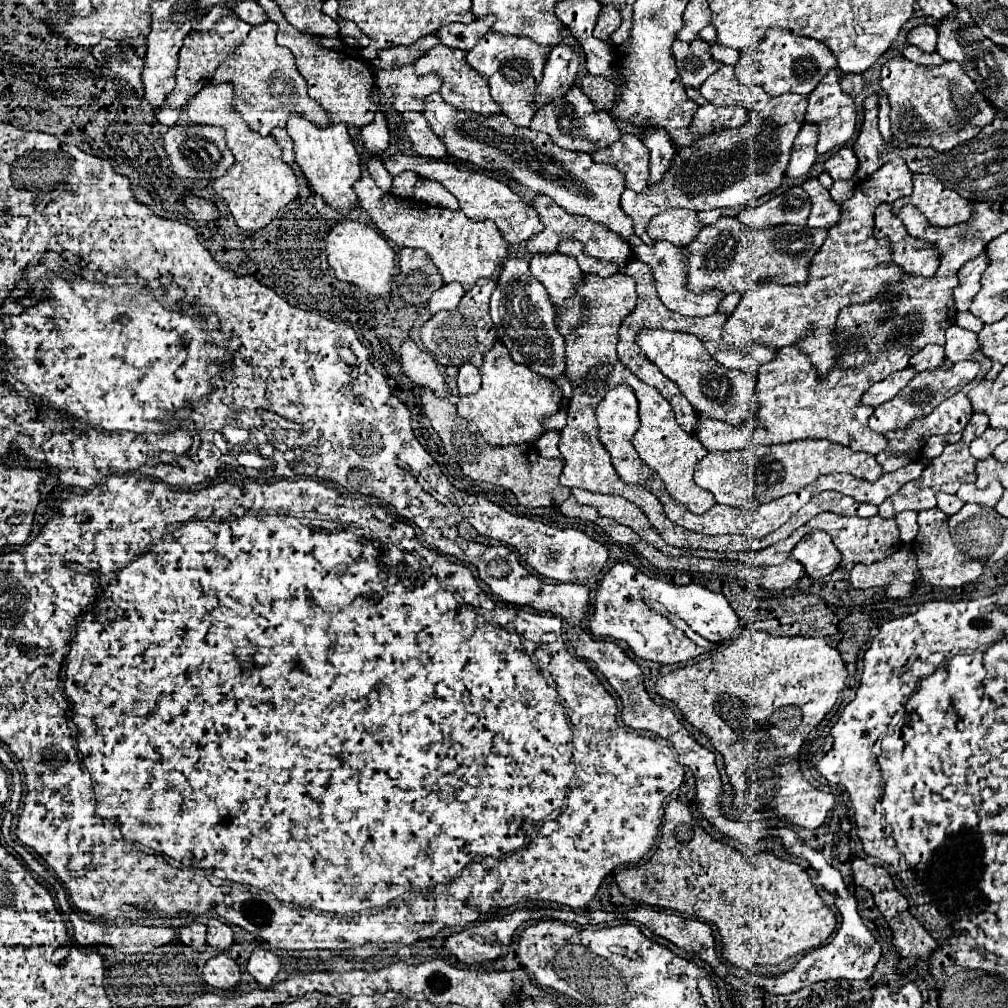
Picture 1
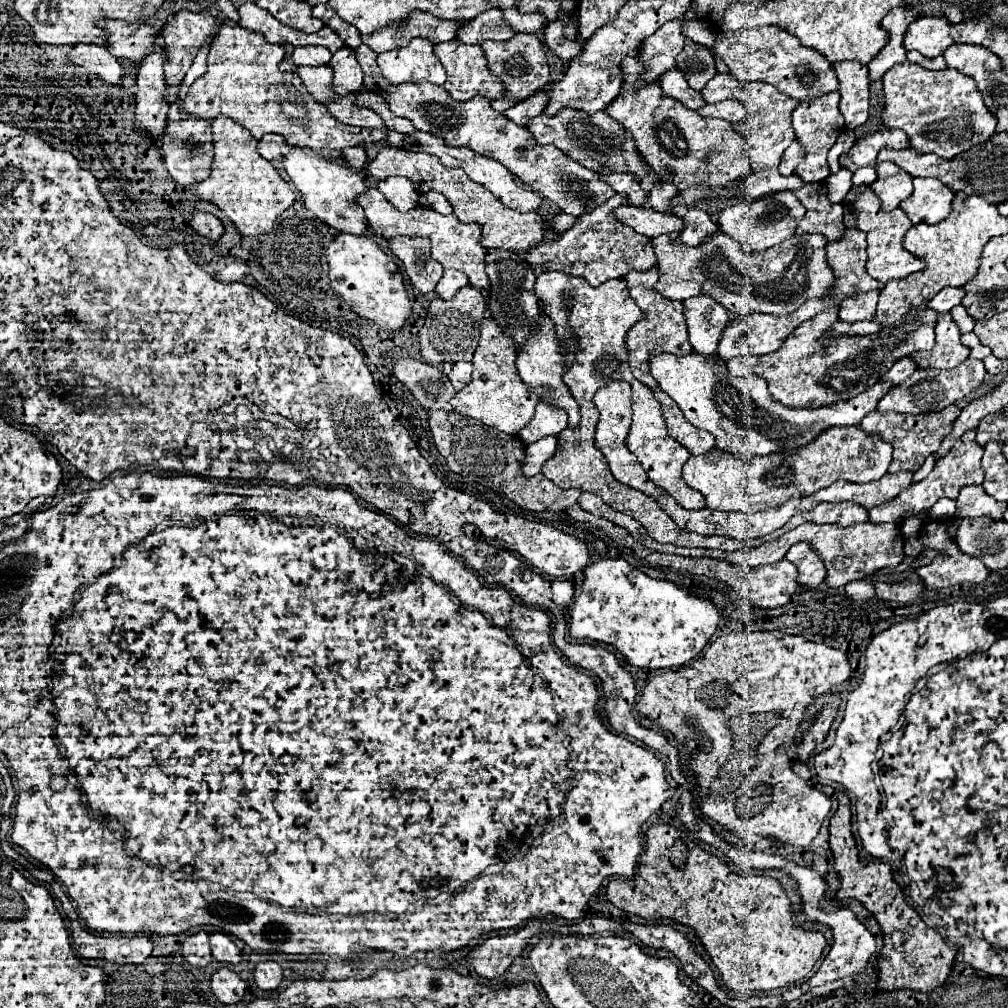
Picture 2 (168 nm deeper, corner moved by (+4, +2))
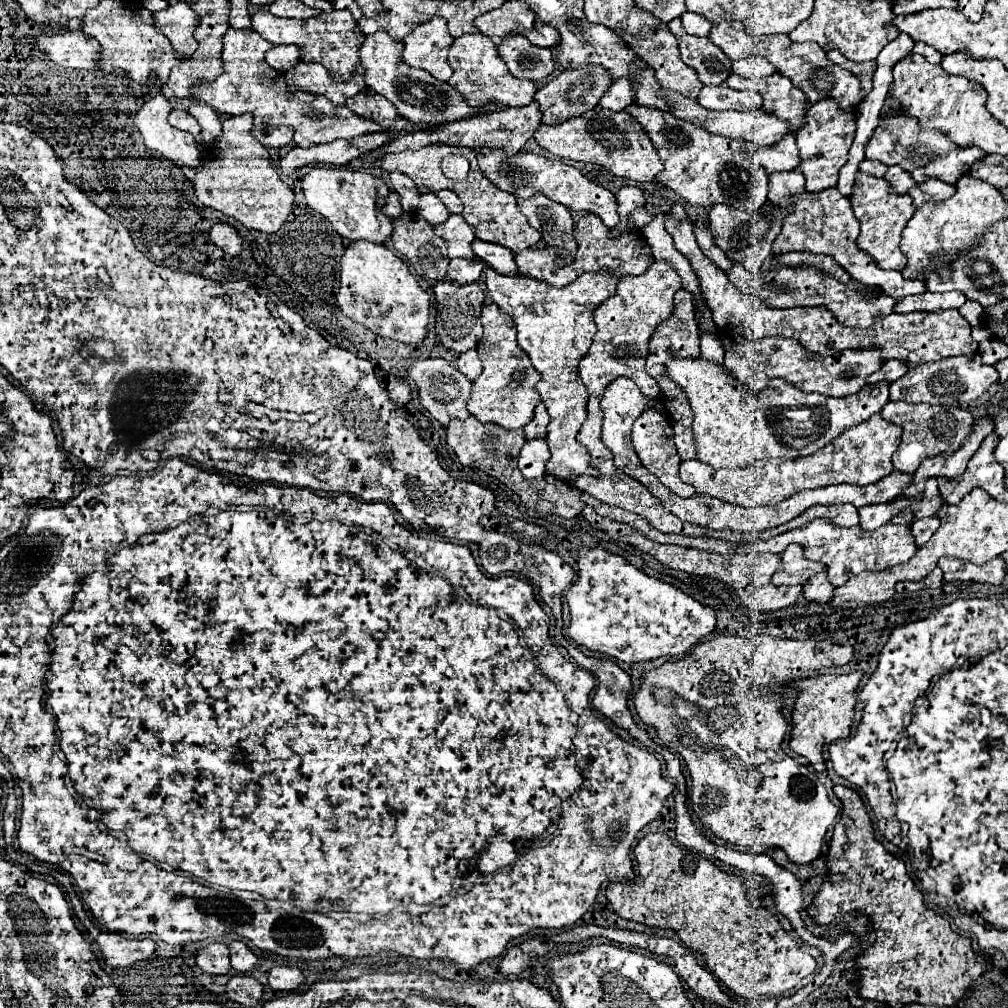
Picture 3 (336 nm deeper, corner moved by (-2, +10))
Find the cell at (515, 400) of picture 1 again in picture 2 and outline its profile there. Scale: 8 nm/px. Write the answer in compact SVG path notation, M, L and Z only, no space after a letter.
M491 318L483 320L479 346L473 354L473 380L453 396L451 400L453 410L463 416L481 420L483 424L495 430L517 436L533 418L535 404L541 400L541 396L549 394L551 390L545 386L539 388L525 386L525 382L519 378L515 360L517 360L517 348L513 340L509 340L509 336L501 332L501 326L497 326L495 320Z

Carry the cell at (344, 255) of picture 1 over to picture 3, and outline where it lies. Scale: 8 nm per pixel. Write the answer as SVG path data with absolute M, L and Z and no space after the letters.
M353 242L341 258L337 304L347 318L367 326L381 338L421 344L429 332L429 294L419 286L407 264L391 250L371 242Z

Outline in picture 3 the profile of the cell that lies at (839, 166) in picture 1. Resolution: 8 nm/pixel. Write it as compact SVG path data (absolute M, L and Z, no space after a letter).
M895 116L895 118L881 118L879 128L875 130L875 136L869 140L865 148L867 160L879 160L887 166L901 166L905 172L909 172L917 184L923 184L929 178L945 180L947 184L955 184L961 176L965 176L971 166L987 156L977 146L959 146L953 140L947 138L943 130L923 130L919 126L919 120L911 116Z

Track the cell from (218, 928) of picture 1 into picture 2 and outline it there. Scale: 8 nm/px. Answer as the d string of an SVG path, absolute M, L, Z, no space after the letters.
M211 932L209 934L209 944L211 944L211 952L213 952L215 960L231 962L231 964L241 962L241 950L233 944L233 940L227 934Z

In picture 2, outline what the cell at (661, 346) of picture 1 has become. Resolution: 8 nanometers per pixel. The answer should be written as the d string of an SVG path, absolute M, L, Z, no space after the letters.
M659 352L659 354L651 356L649 364L651 364L651 368L649 368L651 376L677 402L677 406L681 408L685 418L693 426L711 432L715 436L715 440L717 440L715 448L733 452L735 456L741 456L741 454L763 454L765 456L765 454L771 454L771 452L783 452L785 454L785 452L793 452L801 444L807 444L809 440L813 440L813 436L817 436L817 432L823 432L825 428L831 428L831 426L857 426L865 414L875 410L877 402L893 386L887 380L879 380L875 386L871 386L863 394L855 396L853 400L829 404L825 408L805 410L805 408L785 408L783 404L777 404L769 396L765 380L759 378L757 374L749 374L747 378L731 378L729 372L727 372L725 362L717 354L703 356L703 354L691 352L691 354L685 354L685 356L677 356L677 354L669 354L669 352Z

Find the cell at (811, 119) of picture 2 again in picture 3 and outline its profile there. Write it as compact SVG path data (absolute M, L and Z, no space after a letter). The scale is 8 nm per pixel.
M821 100L819 104L813 104L809 108L803 126L799 128L799 132L795 132L797 146L801 150L799 170L807 180L805 184L807 192L821 192L837 186L839 170L847 162L847 152L855 138L855 128L857 128L855 114L841 110L839 104L835 104L835 100Z

